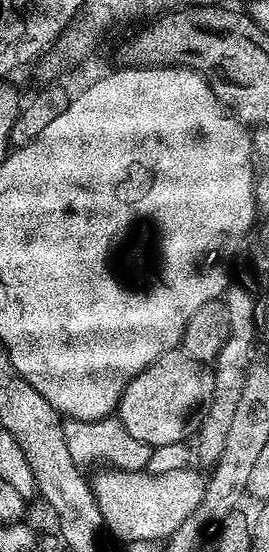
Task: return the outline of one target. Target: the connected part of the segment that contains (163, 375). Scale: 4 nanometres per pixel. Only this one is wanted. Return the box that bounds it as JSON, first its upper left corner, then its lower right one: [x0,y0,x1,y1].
[116,350,212,448]

